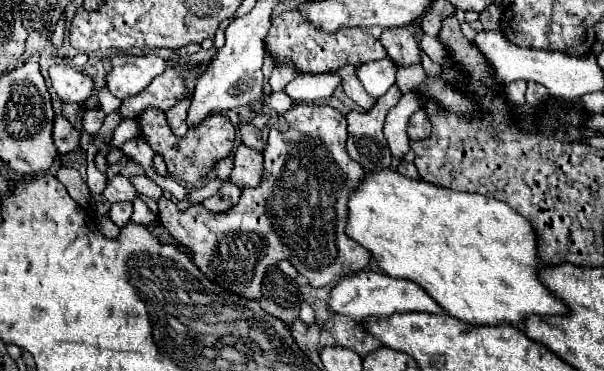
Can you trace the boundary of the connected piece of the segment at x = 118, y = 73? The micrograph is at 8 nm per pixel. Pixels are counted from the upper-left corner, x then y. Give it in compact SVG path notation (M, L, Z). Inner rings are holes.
M116 55L112 57L112 71L106 77L108 89L124 99L132 93L140 93L156 75L164 73L168 61L158 55Z

